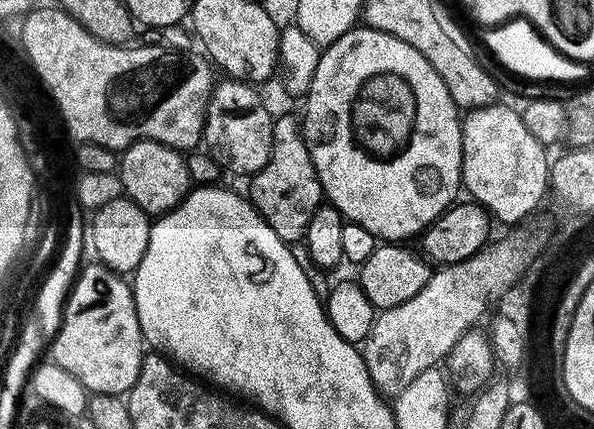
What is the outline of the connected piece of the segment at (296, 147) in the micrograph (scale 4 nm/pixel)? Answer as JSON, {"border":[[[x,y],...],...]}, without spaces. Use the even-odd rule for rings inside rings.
{"border":[[[291,118],[274,119],[271,127],[271,155],[258,172],[250,175],[251,194],[249,201],[256,212],[277,232],[282,242],[288,244],[302,243],[307,236],[309,220],[313,212],[324,201],[323,186],[315,171],[313,160],[309,156],[307,141],[298,121]]]}

